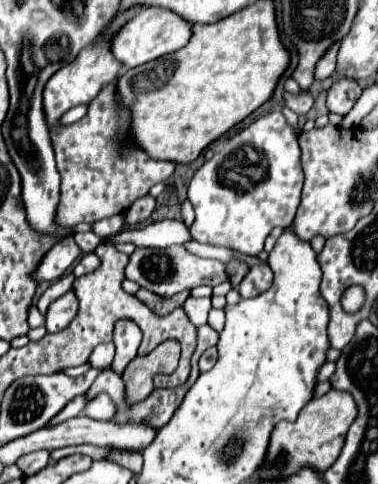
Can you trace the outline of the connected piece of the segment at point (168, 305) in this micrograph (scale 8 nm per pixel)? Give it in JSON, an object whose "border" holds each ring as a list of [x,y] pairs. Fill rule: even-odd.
{"border":[[[140,288],[140,290],[136,292],[136,296],[138,296],[140,302],[144,302],[148,308],[152,308],[154,314],[166,316],[166,314],[170,314],[172,310],[176,310],[176,308],[180,308],[180,306],[184,304],[184,300],[188,298],[188,292],[176,294],[176,296],[172,296],[172,298],[160,298],[160,296],[156,296],[156,294]]]}

